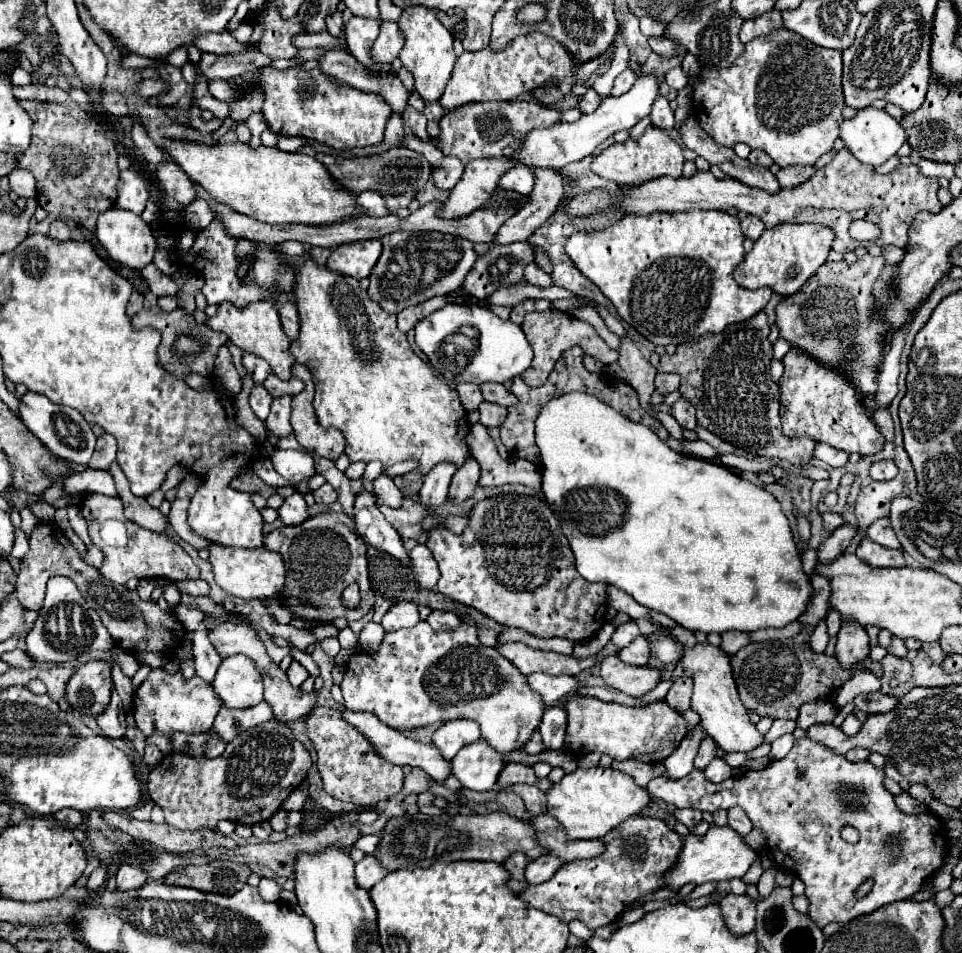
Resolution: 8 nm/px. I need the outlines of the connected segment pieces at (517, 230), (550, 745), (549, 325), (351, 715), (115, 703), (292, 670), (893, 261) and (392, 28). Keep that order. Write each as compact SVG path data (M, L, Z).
M530 169L536 183L532 193L532 203L518 209L500 229L498 235L494 235L494 241L490 243L476 243L476 253L486 255L490 247L496 245L508 245L514 241L528 241L528 237L556 211L558 203L564 199L564 193L554 193L556 185L560 185L560 179L556 171L552 169Z
M558 705L548 707L542 715L542 723L538 729L542 733L544 749L562 749L566 735L566 711L562 711L562 707Z
M558 309L532 311L532 313L528 313L528 315L524 317L522 329L524 329L524 333L526 333L526 337L528 337L528 341L530 341L532 349L534 349L534 361L532 361L532 365L526 369L526 373L522 375L524 381L526 381L530 387L540 387L540 385L544 385L546 379L548 379L548 375L550 375L550 371L554 369L554 363L560 359L560 355L562 355L566 349L570 349L570 347L574 347L574 345L582 347L582 351L584 351L586 355L592 355L594 359L602 361L604 365L610 365L610 363L618 361L618 353L612 351L612 349L606 345L606 341L596 333L596 329L594 329L590 323L580 321L580 319L576 319L576 317L572 317L572 315L564 313L564 311L558 311Z
M342 709L342 717L346 719L346 723L350 723L354 729L358 729L374 747L374 751L378 751L378 755L382 755L382 759L396 763L396 765L412 765L412 767L420 767L424 769L434 781L444 781L450 775L450 761L446 761L440 751L434 745L424 745L418 743L410 737L406 737L400 731L394 731L392 727L386 727L376 715L370 715L366 711L350 711L350 709Z
M112 689L110 705L106 707L102 715L96 717L96 721L98 721L98 727L102 729L102 733L106 737L124 737L124 733L126 733L124 711L122 711L122 705L120 705L120 697L114 689Z
M292 661L286 675L288 675L288 681L292 687L300 687L304 683L304 679L308 677L308 671L298 661Z
M882 245L882 257L886 259L888 265L898 265L902 259L904 259L906 251L900 249L900 247L894 247L894 245Z
M382 21L380 23L380 35L372 45L372 61L374 63L392 63L400 49L404 47L404 35L394 21Z

